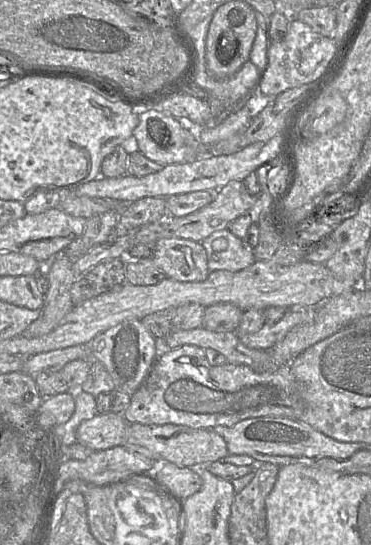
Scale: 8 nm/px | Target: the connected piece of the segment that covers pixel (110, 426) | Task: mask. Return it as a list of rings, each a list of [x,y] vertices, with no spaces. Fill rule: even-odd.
[[[113,411],[99,413],[79,425],[76,439],[94,451],[106,450],[125,444],[128,425],[123,414]]]

